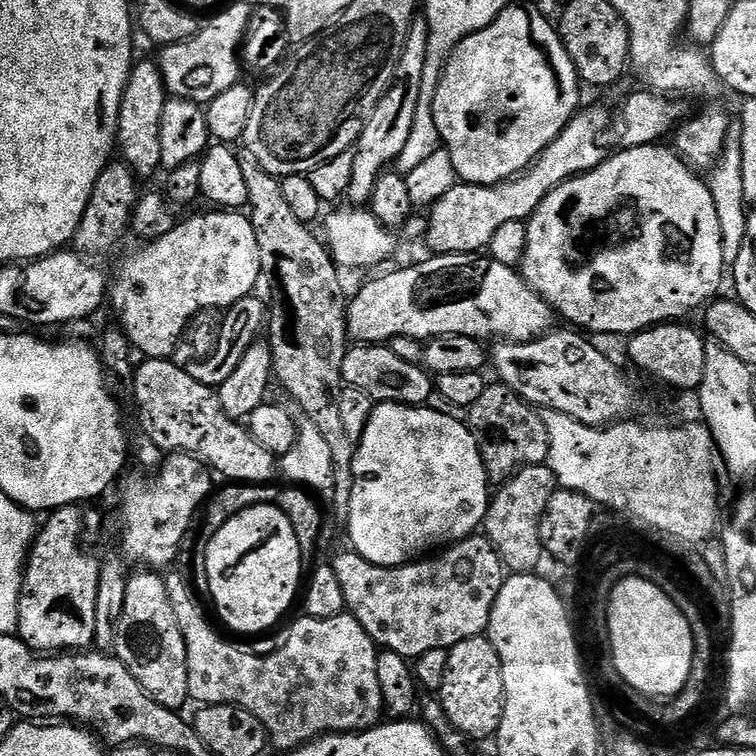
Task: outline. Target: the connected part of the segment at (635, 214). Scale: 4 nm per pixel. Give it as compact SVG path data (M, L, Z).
M657 142L625 148L617 151L611 158L603 160L594 170L583 172L580 176L562 182L534 210L534 214L527 220L528 233L524 239L524 255L520 257L518 271L525 282L533 288L550 307L557 317L569 320L569 325L583 330L585 333L605 332L608 336L631 337L637 332L652 327L661 322L676 322L687 312L695 308L703 309L709 302L717 299L720 283L726 280L726 265L722 258L722 229L718 222L717 211L714 208L714 199L703 179L699 180L697 173L689 168L671 147L663 148L663 143Z

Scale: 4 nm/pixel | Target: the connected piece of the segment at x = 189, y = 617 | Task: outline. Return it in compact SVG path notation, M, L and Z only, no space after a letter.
M169 571L164 576L166 590L170 594L170 606L174 606L174 614L178 617L178 626L182 626L182 634L186 638L186 666L190 674L190 697L197 705L233 704L242 706L262 722L268 731L271 747L281 748L284 754L292 749L309 744L320 736L337 732L365 732L381 723L385 715L382 686L378 686L378 646L362 630L362 622L350 615L334 618L314 618L301 615L300 620L292 624L284 645L269 656L259 656L256 652L247 652L228 640L223 640L212 629L204 608L199 604L194 585L187 575Z

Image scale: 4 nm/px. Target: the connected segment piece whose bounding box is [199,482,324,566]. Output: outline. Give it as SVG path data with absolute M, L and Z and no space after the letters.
M228 482L223 486L225 488L217 487L213 491L203 509L202 519L199 521L199 524L201 523L201 545L207 546L214 538L214 534L218 534L218 530L222 530L222 526L226 526L226 522L242 510L259 504L275 504L277 508L283 510L286 518L290 518L290 526L294 526L294 534L298 534L298 550L302 550L305 565L312 566L317 563L316 547L320 544L320 531L324 528L324 516L320 513L319 506L316 505L317 497L311 491L300 486L284 486L288 488L280 488L275 492L268 484L241 484L239 482Z

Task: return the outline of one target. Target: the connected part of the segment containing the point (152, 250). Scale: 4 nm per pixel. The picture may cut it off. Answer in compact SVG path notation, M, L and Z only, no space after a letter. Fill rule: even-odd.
M208 210L201 216L181 219L170 234L159 236L157 240L145 243L144 248L132 252L120 264L120 269L110 280L110 304L116 311L118 327L126 334L133 348L142 350L150 360L166 360L184 335L184 327L191 316L204 312L207 308L227 310L231 304L257 291L256 283L262 280L260 259L258 258L258 238L254 226L247 215L236 210Z

